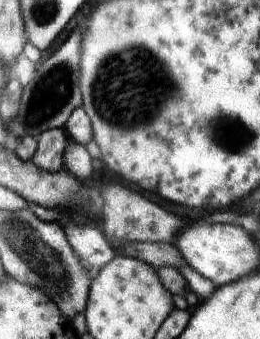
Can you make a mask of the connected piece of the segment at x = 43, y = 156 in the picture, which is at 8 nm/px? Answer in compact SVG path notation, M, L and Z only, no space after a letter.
M51 129L39 135L37 139L37 151L31 159L39 169L55 173L57 169L63 169L63 151L69 143L69 137L65 135L65 129Z

